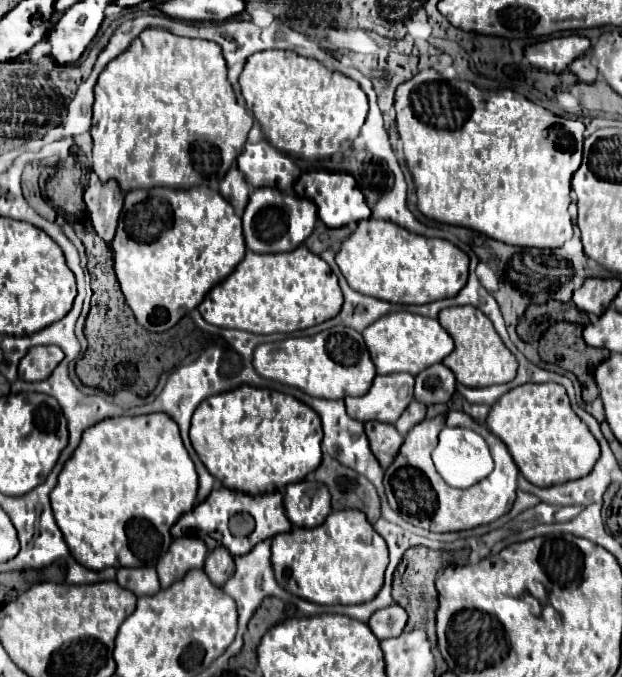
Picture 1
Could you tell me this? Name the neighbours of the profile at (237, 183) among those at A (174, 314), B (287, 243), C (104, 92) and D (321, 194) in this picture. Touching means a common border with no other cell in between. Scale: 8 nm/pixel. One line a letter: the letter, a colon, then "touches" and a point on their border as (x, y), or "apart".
A: touches (229, 202)
B: touches (247, 202)
C: touches (223, 178)
D: apart

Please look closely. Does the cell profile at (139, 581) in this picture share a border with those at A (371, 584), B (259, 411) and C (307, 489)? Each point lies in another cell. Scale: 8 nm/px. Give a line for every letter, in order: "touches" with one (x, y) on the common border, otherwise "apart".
A: apart
B: apart
C: apart

